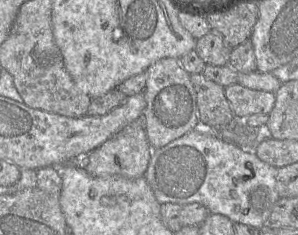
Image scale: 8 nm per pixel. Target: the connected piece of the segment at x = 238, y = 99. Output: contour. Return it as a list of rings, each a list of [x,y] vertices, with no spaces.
[[[238,83],[224,87],[224,94],[236,118],[252,114],[267,114],[275,104],[275,93],[253,90]]]

